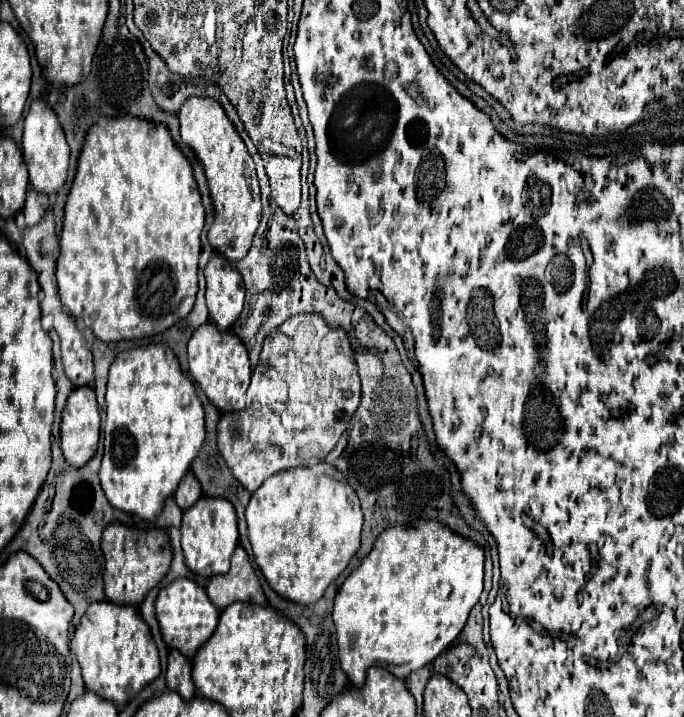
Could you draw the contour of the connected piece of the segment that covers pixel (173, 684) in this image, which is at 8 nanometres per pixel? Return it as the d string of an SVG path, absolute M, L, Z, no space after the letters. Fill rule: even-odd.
M179 651L169 653L167 687L171 691L177 691L181 695L181 699L195 697L195 685L191 681L191 661L187 657L183 657Z

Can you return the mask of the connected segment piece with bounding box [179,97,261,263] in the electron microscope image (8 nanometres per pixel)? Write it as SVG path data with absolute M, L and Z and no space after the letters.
M191 97L179 111L181 139L189 145L203 163L209 183L211 199L215 205L215 221L209 229L209 243L231 263L243 259L251 247L251 239L261 219L261 191L255 175L255 163L227 119L223 107L209 97Z

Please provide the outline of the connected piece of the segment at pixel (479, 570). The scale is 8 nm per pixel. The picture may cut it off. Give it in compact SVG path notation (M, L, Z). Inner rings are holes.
M419 521L413 527L401 527L395 525L387 531L383 531L379 535L379 539L375 541L375 547L371 549L371 553L363 559L363 563L345 579L345 583L341 585L337 597L335 597L335 607L333 607L333 621L335 621L335 629L337 629L337 645L339 645L339 661L341 667L345 671L345 675L351 679L351 683L355 687L363 687L363 679L365 679L365 671L371 665L381 665L387 671L391 671L395 677L399 679L407 679L409 673L425 667L427 663L431 663L443 649L447 649L451 645L451 641L461 633L469 611L473 609L473 605L479 601L479 595L483 591L483 549L475 543L471 543L469 539L453 533L449 527L437 523L437 521Z

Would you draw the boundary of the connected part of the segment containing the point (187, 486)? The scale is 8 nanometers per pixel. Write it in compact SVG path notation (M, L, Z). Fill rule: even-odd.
M191 471L181 479L179 487L177 487L177 493L175 493L175 501L181 509L187 509L191 507L197 499L201 497L201 487L199 487L199 481L195 479L195 475L191 475Z

